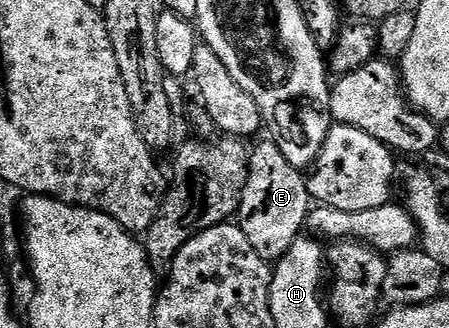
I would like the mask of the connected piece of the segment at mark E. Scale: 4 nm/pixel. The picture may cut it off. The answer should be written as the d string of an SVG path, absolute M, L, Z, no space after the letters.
M265 141L250 152L250 168L246 174L246 182L242 185L242 198L238 200L236 225L248 237L248 245L260 253L268 261L277 261L292 249L292 245L303 234L312 210L312 200L306 194L306 179L303 172L297 171L288 161L284 161L284 153L273 141Z

